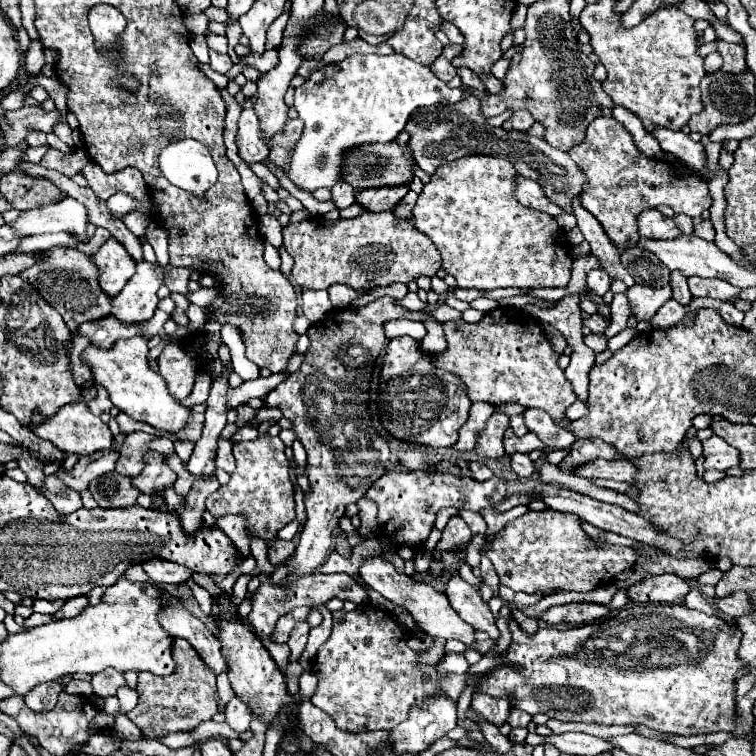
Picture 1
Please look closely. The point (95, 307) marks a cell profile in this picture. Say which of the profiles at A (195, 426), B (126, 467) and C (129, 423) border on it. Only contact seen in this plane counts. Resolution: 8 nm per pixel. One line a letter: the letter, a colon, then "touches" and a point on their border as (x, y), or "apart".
A: apart
B: apart
C: apart

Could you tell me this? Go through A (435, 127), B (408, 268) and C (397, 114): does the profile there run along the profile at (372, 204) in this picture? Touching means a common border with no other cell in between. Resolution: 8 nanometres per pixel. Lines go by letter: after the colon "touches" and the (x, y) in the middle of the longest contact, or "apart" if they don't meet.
A: apart
B: touches (379, 211)
C: apart

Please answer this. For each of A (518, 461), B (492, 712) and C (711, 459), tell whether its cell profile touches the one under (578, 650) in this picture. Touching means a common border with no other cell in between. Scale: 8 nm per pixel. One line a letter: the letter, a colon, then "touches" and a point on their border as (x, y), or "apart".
A: apart
B: touches (495, 697)
C: apart

